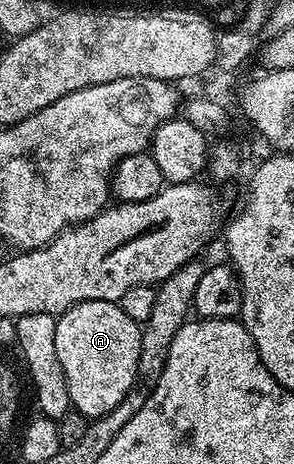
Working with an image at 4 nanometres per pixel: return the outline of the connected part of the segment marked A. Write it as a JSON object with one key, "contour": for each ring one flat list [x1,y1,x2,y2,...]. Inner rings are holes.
{"contour":[[88,300,76,304,57,315,57,319,56,357,60,359,60,368,64,368,64,380,68,380,71,407,82,413,87,420,103,418,108,412,112,412,112,408,122,403,124,396,128,396,128,392,135,389,139,381,142,326,134,322,118,302,104,300]]}

